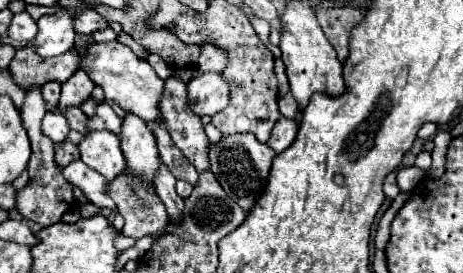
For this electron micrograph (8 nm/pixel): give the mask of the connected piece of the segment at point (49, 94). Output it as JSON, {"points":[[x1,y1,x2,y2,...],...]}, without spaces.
{"points":[[47,82,43,84,43,98,47,100,47,106,49,110,55,110,55,102,59,100,59,94,61,94,61,82]]}

